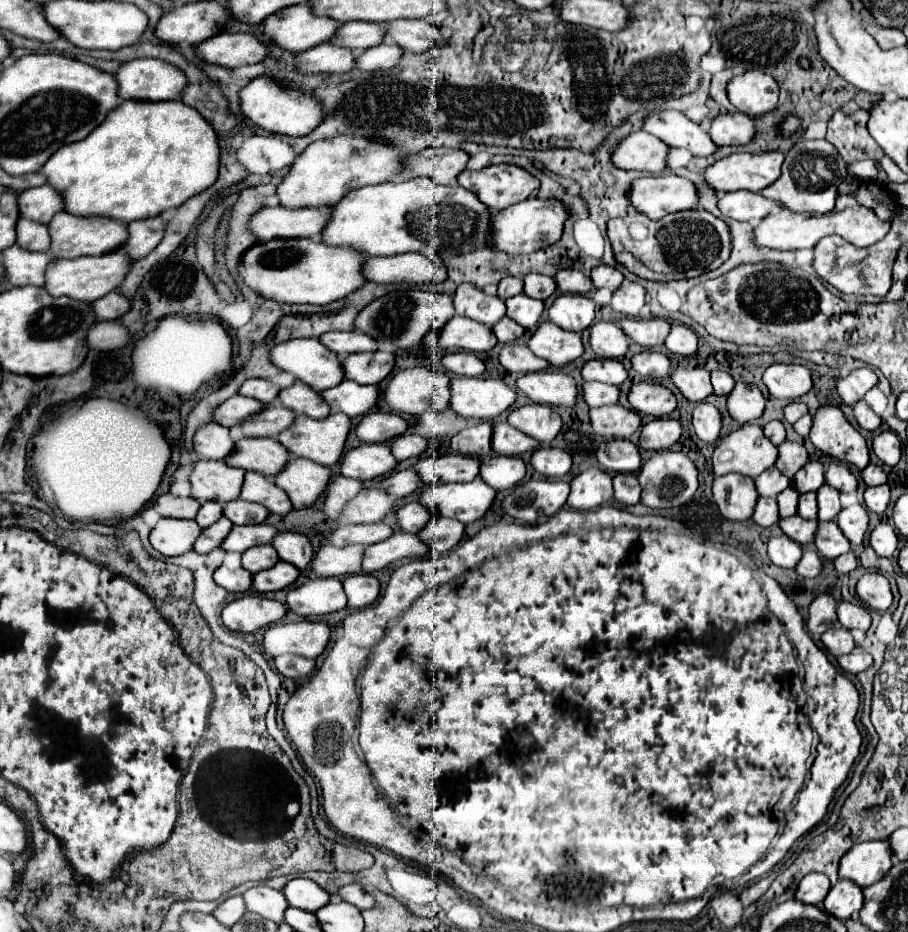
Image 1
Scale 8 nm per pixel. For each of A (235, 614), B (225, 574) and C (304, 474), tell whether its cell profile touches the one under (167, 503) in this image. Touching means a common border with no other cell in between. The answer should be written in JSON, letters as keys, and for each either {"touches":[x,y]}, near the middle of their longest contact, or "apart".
{"A":"apart","B":"apart","C":"apart"}

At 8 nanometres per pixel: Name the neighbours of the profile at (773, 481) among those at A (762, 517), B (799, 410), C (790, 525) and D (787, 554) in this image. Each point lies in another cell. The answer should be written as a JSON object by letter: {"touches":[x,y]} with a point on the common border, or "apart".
{"A":{"touches":[767,496]},"B":"apart","C":"apart","D":"apart"}

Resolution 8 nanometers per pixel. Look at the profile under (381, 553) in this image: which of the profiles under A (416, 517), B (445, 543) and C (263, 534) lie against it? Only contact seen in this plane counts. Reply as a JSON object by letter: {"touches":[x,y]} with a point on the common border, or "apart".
{"A":{"touches":[410,531]},"B":{"touches":[425,542]},"C":"apart"}

